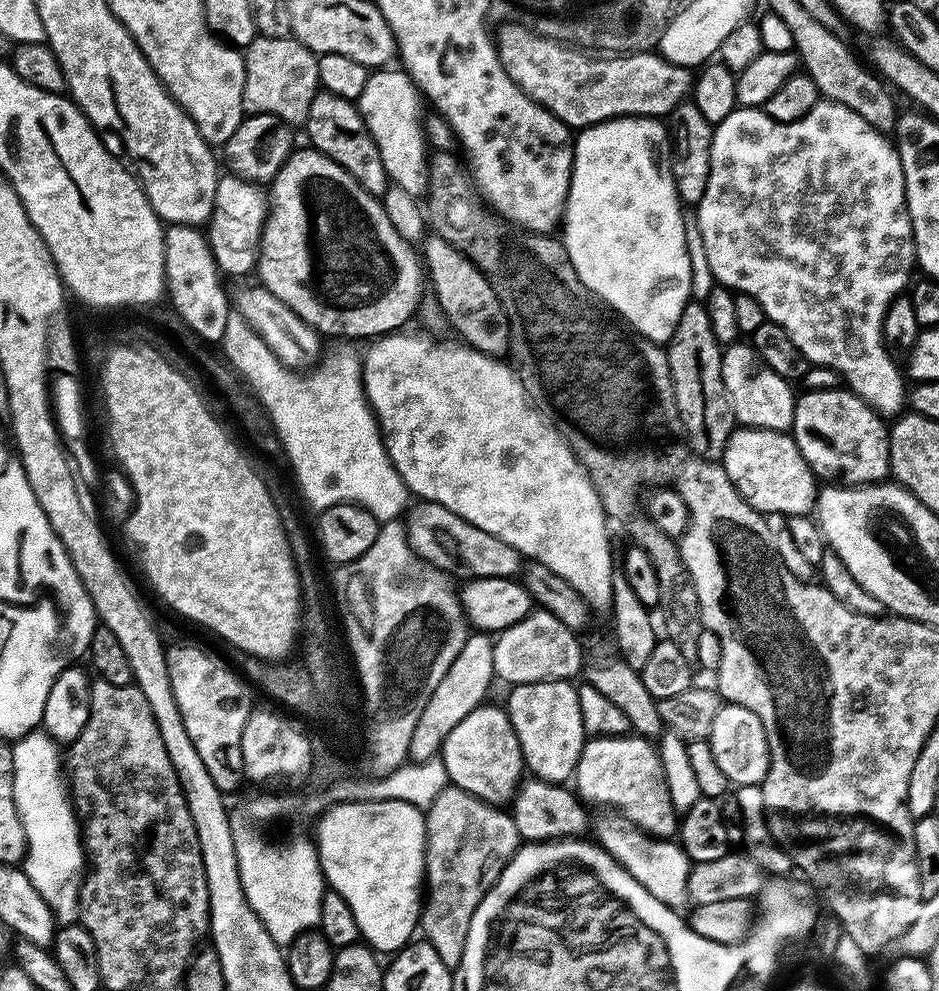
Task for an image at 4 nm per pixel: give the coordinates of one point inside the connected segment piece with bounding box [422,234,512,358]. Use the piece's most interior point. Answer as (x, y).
(464, 295)

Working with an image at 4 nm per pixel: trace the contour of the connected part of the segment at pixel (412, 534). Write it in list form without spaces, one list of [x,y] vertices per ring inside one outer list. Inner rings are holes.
[[[420,500],[413,503],[406,512],[406,527],[408,541],[416,556],[428,564],[433,564],[435,568],[443,568],[449,574],[473,580],[478,578],[510,580],[521,575],[522,557],[518,550],[514,550],[514,546],[510,546],[510,542],[502,542],[502,538],[486,530],[478,530],[478,526],[454,514],[454,510],[446,510],[446,506],[438,502]]]

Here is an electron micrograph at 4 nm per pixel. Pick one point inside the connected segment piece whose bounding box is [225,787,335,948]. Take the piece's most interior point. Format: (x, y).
(284, 883)

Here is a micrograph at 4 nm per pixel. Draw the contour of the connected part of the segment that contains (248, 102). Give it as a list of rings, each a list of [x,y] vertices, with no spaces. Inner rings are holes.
[[[257,35],[254,42],[250,42],[244,53],[244,111],[248,114],[277,116],[285,124],[304,126],[308,123],[310,102],[314,102],[320,88],[318,78],[318,56],[311,52],[306,45],[292,36],[286,38],[266,38]]]

